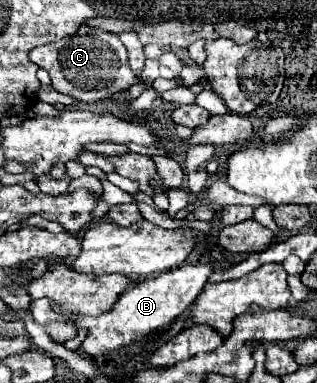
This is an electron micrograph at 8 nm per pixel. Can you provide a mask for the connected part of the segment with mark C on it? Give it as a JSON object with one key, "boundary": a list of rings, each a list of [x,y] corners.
{"boundary":[[[81,27],[75,35],[47,43],[41,47],[35,47],[35,51],[29,53],[29,59],[37,65],[49,71],[51,85],[65,95],[71,95],[77,101],[93,103],[99,99],[107,99],[117,91],[129,89],[133,83],[139,81],[137,75],[131,73],[127,63],[127,49],[119,41],[117,35],[95,31],[91,27]]]}

